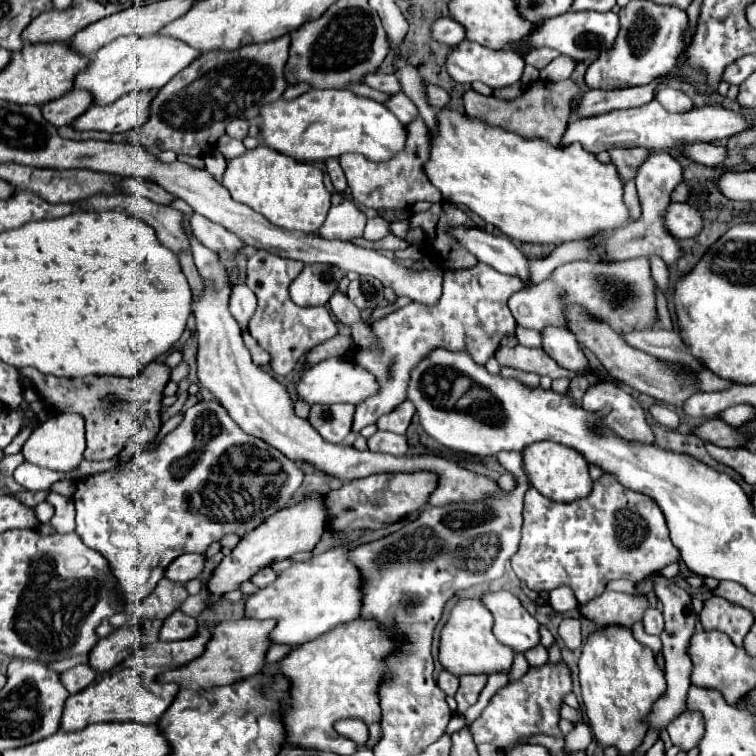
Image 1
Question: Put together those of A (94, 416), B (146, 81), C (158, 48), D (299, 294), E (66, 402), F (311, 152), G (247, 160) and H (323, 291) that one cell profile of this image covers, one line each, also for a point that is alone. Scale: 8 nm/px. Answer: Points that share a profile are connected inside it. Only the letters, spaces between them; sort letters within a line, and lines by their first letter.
A E
B C
D H
F
G

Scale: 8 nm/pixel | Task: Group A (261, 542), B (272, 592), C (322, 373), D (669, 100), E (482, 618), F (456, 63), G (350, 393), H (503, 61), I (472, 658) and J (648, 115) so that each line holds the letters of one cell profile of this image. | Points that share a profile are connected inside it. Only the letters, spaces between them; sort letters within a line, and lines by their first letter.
A
B
C G
D
E I
F H
J

